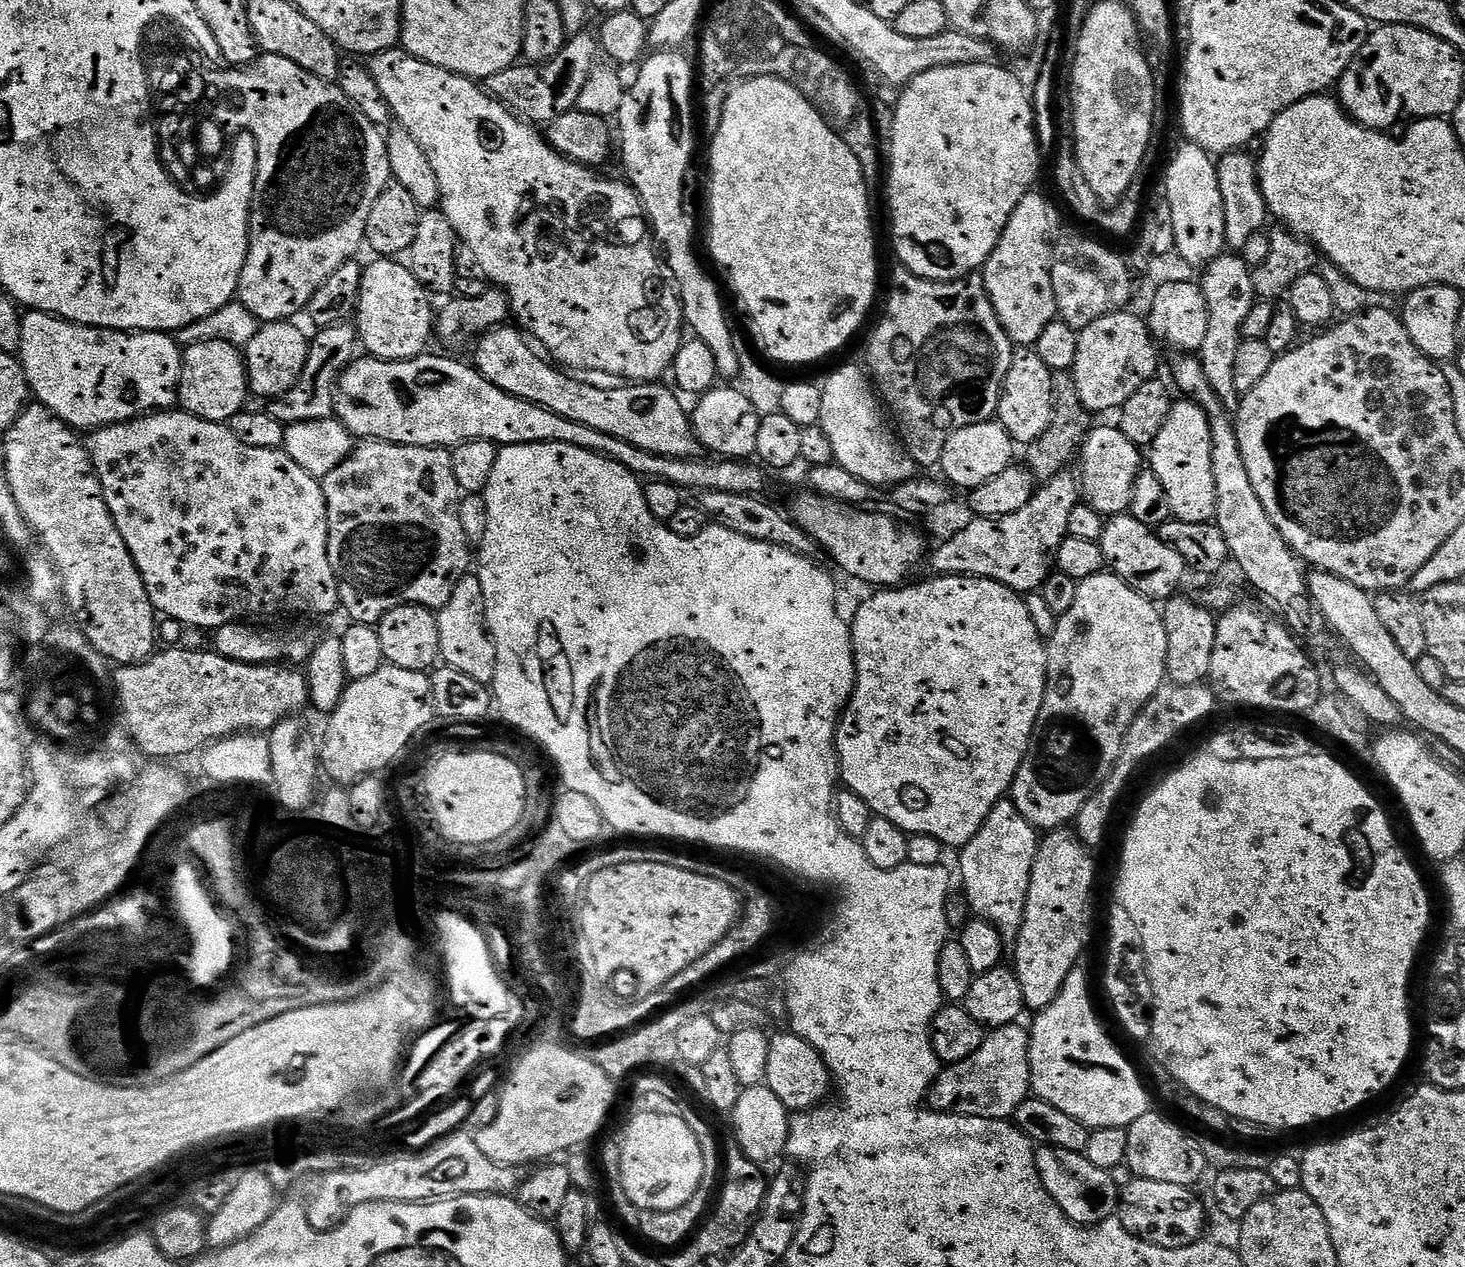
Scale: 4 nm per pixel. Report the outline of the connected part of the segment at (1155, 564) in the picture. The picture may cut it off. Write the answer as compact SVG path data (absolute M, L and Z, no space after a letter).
M1130 514L1111 517L1098 543L1107 571L1127 584L1138 594L1153 602L1167 602L1177 595L1176 587L1184 580L1186 565L1178 550L1159 539L1149 525L1138 522Z

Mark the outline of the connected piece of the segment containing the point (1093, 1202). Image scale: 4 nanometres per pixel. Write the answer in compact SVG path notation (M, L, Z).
M1061 1148L1035 1149L1036 1169L1050 1198L1064 1211L1064 1215L1077 1226L1095 1226L1111 1220L1118 1212L1118 1188L1109 1173L1095 1168L1087 1155L1067 1152Z

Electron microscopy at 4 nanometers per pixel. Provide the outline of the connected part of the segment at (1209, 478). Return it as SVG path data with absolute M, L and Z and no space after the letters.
M1187 398L1180 401L1169 407L1164 425L1147 449L1146 460L1152 463L1150 470L1158 482L1162 482L1169 513L1182 523L1207 524L1215 514L1211 426L1207 416L1200 416L1203 409L1199 405Z

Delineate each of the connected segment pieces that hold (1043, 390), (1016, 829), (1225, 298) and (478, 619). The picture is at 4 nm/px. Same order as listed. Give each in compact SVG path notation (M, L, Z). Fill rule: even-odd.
M1018 346L1013 349L1010 370L1000 389L996 418L1014 444L1034 444L1049 428L1055 416L1056 401L1056 382L1053 382L1052 376L1053 369L1048 368L1031 347Z
M1005 798L992 807L992 813L976 837L958 852L960 880L964 883L963 899L979 919L993 926L1001 924L1008 938L1015 937L1024 918L1037 847L1037 829L1016 809L1011 799Z
M1221 254L1212 260L1201 273L1199 285L1203 290L1203 298L1207 304L1207 332L1200 347L1198 359L1203 373L1216 397L1225 409L1234 410L1239 407L1240 393L1234 386L1234 364L1241 345L1240 326L1248 312L1256 303L1256 295L1252 284L1251 269L1236 254Z
M480 587L456 588L450 602L446 602L446 606L439 609L436 620L440 660L447 667L466 674L466 678L474 678L474 682L491 685L496 673L496 647L488 632L488 623L484 620L484 595Z

